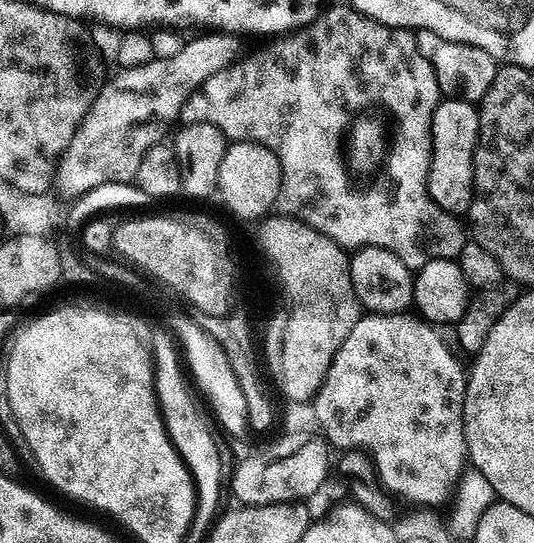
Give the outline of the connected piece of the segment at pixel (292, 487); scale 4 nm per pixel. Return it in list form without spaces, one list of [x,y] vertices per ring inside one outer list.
[[[299,431],[299,453],[297,459],[287,459],[287,463],[263,465],[255,463],[249,455],[249,475],[230,474],[231,489],[235,492],[239,505],[272,505],[282,501],[302,502],[311,495],[329,472],[327,452],[329,445],[323,440],[319,445],[307,441],[307,431]]]

